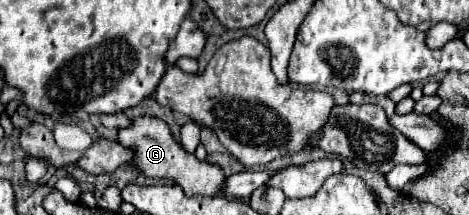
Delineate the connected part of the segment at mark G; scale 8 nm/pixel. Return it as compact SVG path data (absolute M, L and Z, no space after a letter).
M142 116L136 118L132 126L128 128L120 128L118 132L118 140L122 146L130 148L134 152L132 156L132 164L150 178L170 178L174 180L178 186L182 186L182 190L188 196L200 194L200 196L216 196L218 192L218 180L222 180L224 172L210 162L200 162L194 154L188 154L172 136L168 124L160 118L154 116Z

